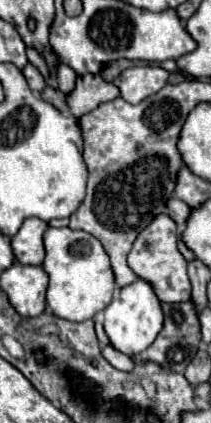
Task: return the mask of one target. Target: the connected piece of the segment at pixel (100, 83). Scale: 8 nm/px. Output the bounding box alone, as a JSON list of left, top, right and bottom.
[67,75,119,117]

